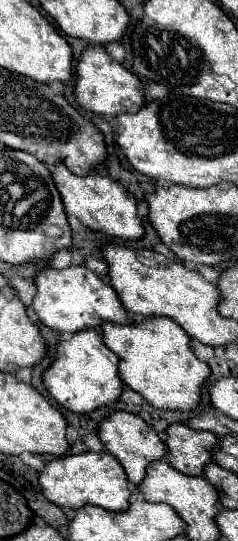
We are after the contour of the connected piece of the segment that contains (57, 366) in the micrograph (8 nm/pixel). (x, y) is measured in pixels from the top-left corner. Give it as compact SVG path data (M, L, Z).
M97 329L77 331L71 339L61 339L57 343L57 355L53 363L43 373L43 385L51 397L69 411L89 413L101 405L109 405L119 399L123 383L117 375L119 357L107 349Z

